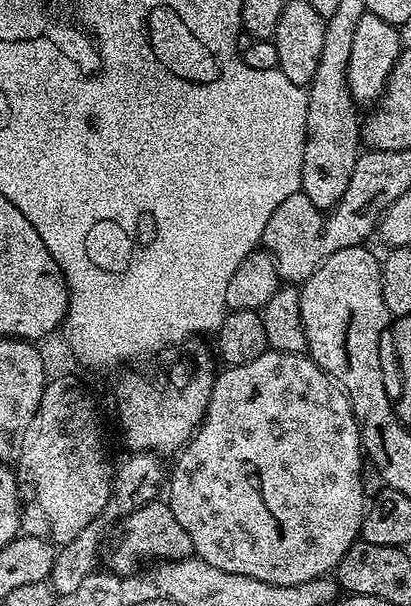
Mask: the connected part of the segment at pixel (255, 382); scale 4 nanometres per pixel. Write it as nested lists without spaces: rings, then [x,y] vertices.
[[[267,351],[264,355],[260,355],[260,359],[252,359],[252,363],[244,363],[243,365],[231,365],[223,368],[214,378],[214,385],[210,388],[210,402],[206,408],[206,415],[202,418],[202,423],[198,427],[198,432],[186,442],[184,448],[177,454],[178,462],[174,465],[174,474],[170,473],[168,477],[168,485],[170,481],[170,497],[168,496],[168,504],[172,515],[176,515],[180,527],[184,527],[184,531],[188,531],[188,539],[192,539],[192,547],[194,553],[201,557],[202,560],[212,563],[212,567],[220,567],[220,571],[232,571],[232,575],[252,575],[252,579],[264,579],[264,583],[276,583],[277,585],[295,585],[296,583],[308,583],[308,579],[316,579],[317,577],[327,576],[331,571],[337,570],[340,559],[350,548],[354,546],[354,542],[359,540],[362,531],[362,515],[368,508],[368,493],[362,490],[362,457],[364,461],[364,446],[362,444],[362,433],[358,430],[358,420],[354,414],[354,408],[350,405],[350,396],[346,390],[342,388],[339,382],[335,381],[325,369],[321,369],[317,361],[313,361],[306,353],[275,353]]]

